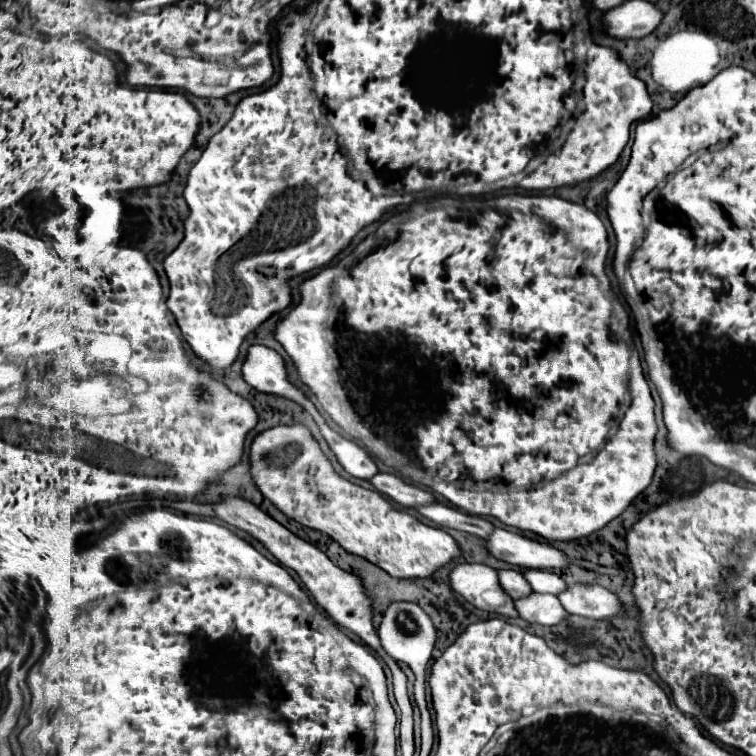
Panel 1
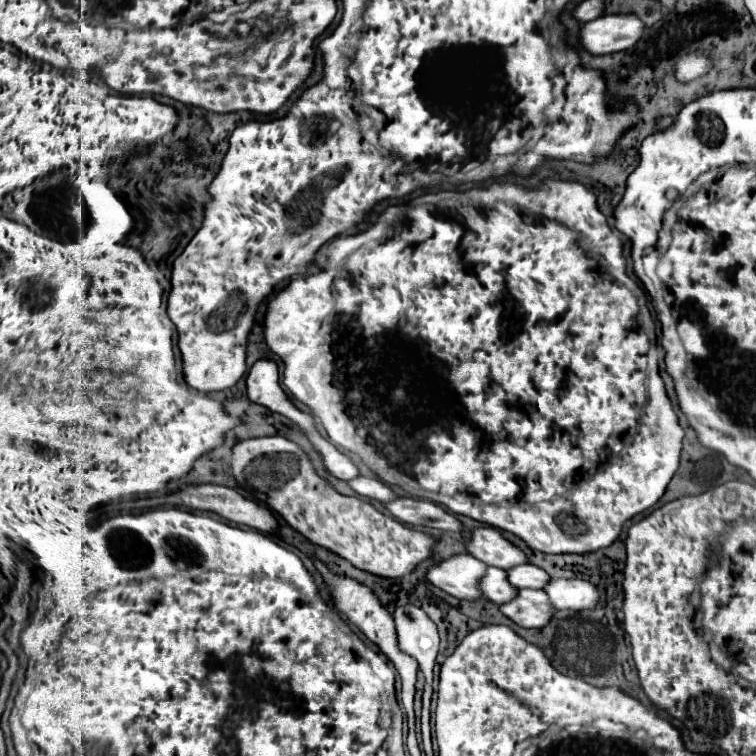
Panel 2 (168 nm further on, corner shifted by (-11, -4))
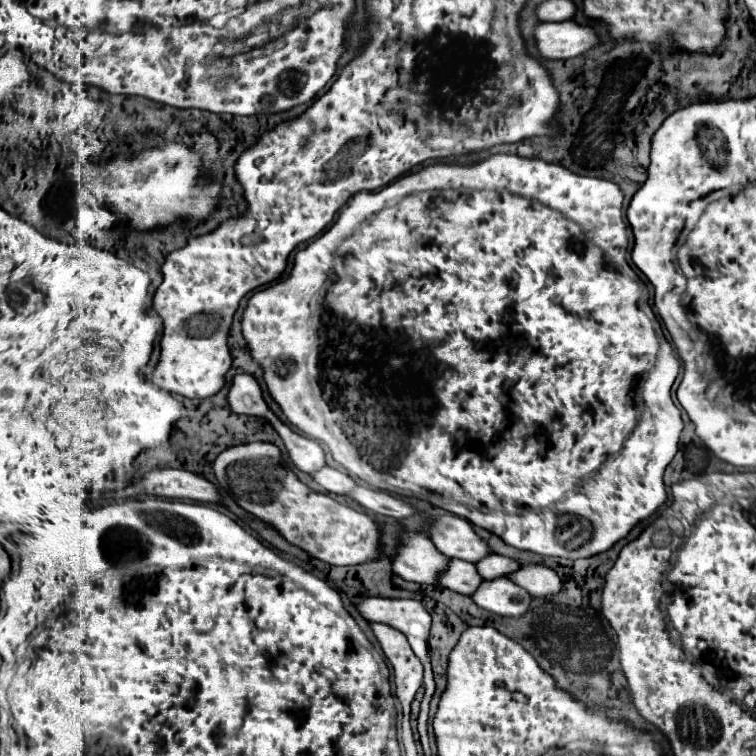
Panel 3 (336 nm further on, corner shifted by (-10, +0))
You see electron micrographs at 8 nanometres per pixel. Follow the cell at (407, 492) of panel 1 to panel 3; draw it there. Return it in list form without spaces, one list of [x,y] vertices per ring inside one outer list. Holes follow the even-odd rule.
[[[329,466],[323,468],[323,470],[319,470],[319,472],[315,472],[313,478],[315,478],[317,484],[321,484],[325,490],[329,490],[333,494],[347,494],[349,490],[353,490],[353,488],[359,486],[349,474],[339,472],[335,468],[329,468]]]

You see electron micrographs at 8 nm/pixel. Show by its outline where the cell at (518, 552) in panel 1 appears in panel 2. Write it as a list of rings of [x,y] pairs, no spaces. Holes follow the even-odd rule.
[[[488,526],[472,530],[466,550],[470,556],[484,562],[486,566],[496,566],[502,570],[528,562],[520,548],[510,544],[496,528],[488,528]]]

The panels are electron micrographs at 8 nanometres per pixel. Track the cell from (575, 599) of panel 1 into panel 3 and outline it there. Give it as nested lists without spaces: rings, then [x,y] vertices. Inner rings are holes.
[[[529,564],[529,566],[523,566],[523,572],[515,572],[515,576],[509,576],[509,578],[515,580],[515,584],[519,584],[521,588],[527,588],[531,596],[539,596],[539,598],[555,596],[565,590],[563,580],[557,576],[555,570],[547,566]]]

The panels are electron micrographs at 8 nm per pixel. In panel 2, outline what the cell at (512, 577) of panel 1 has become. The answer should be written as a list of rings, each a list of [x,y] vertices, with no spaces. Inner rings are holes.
[[[486,568],[480,580],[482,596],[494,604],[504,604],[516,596],[516,588],[506,580],[506,572],[502,568]]]

